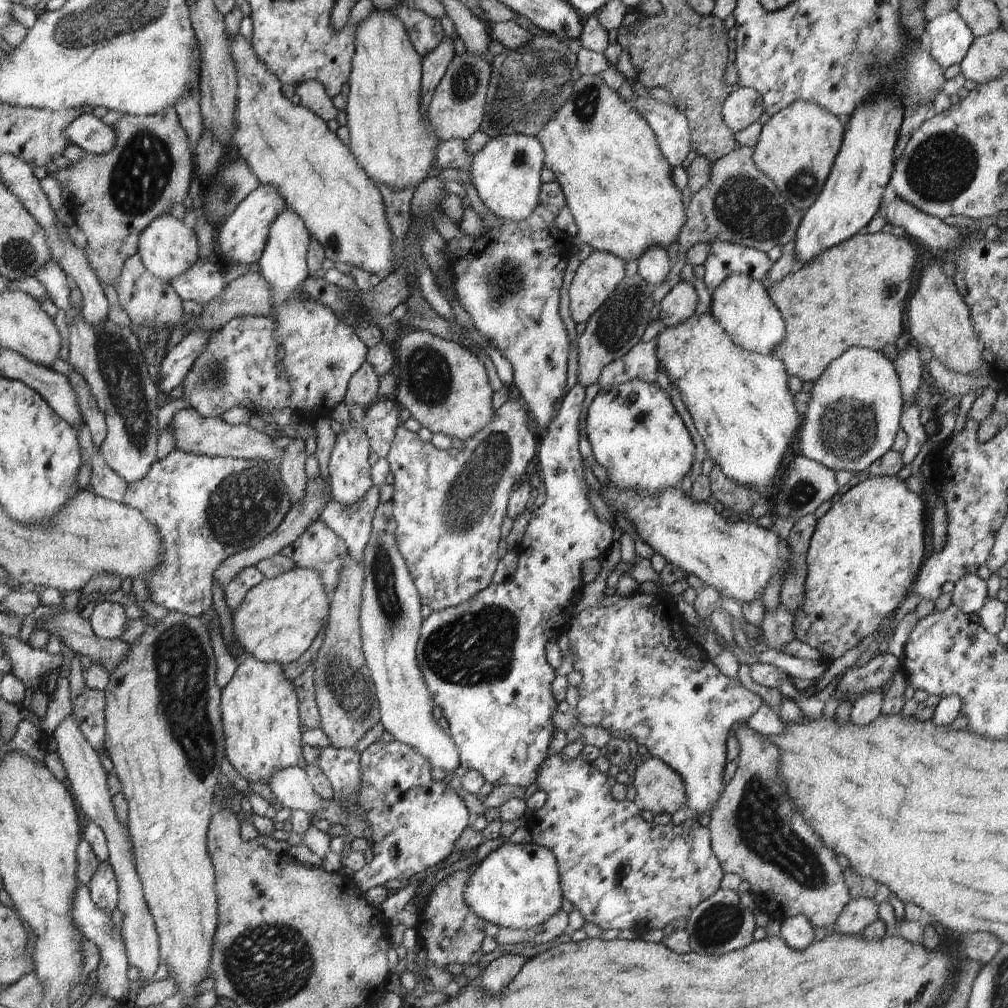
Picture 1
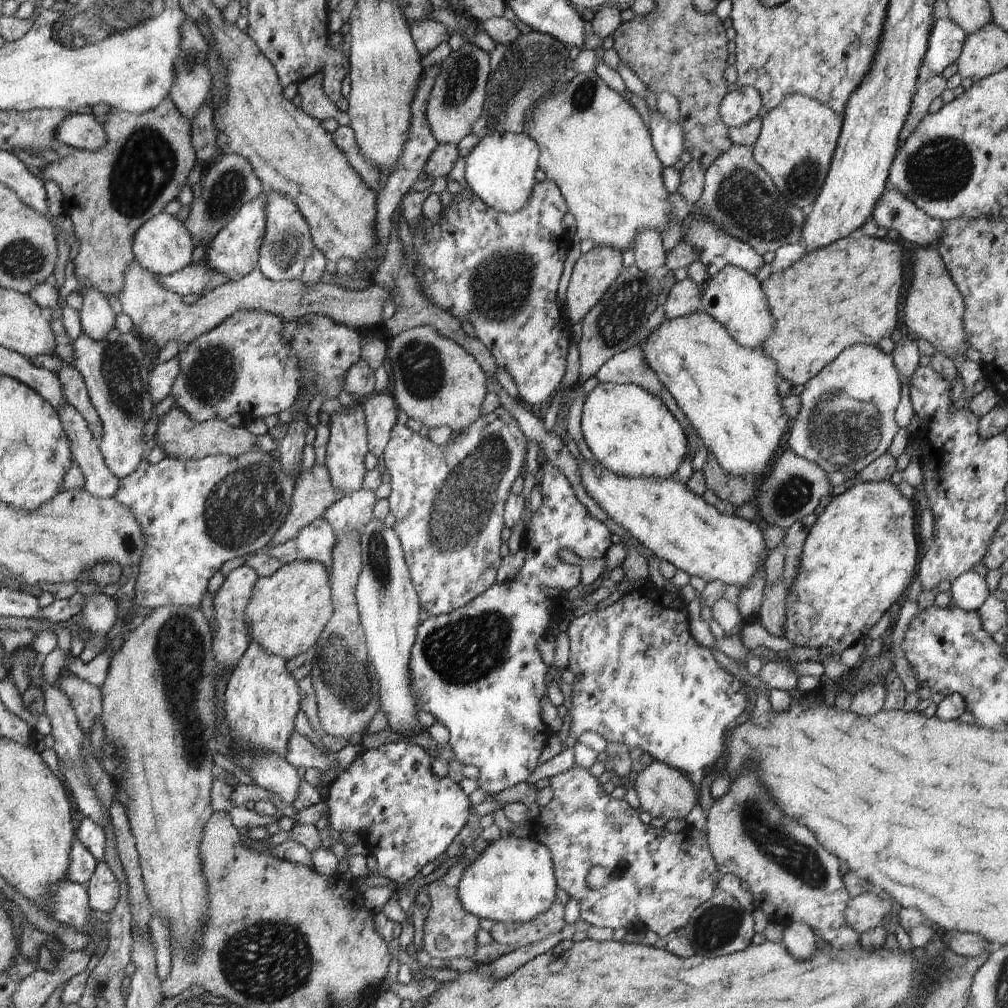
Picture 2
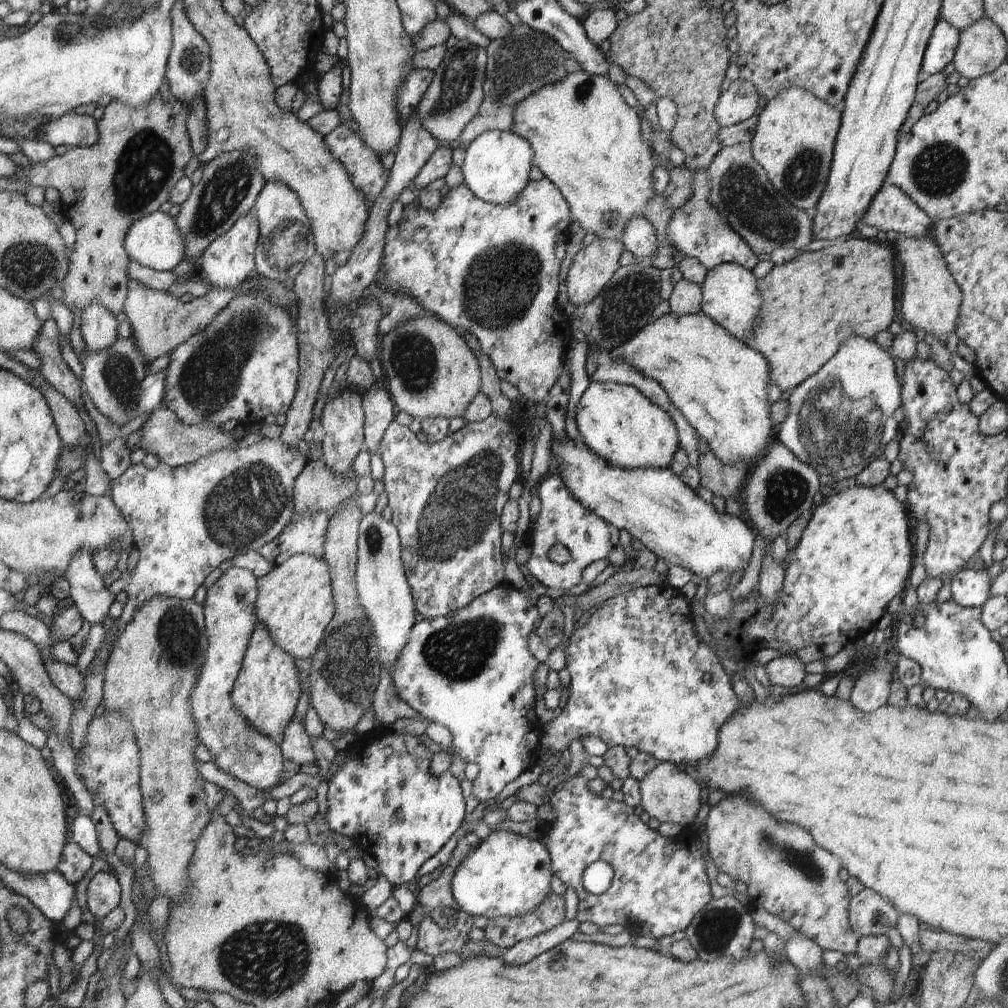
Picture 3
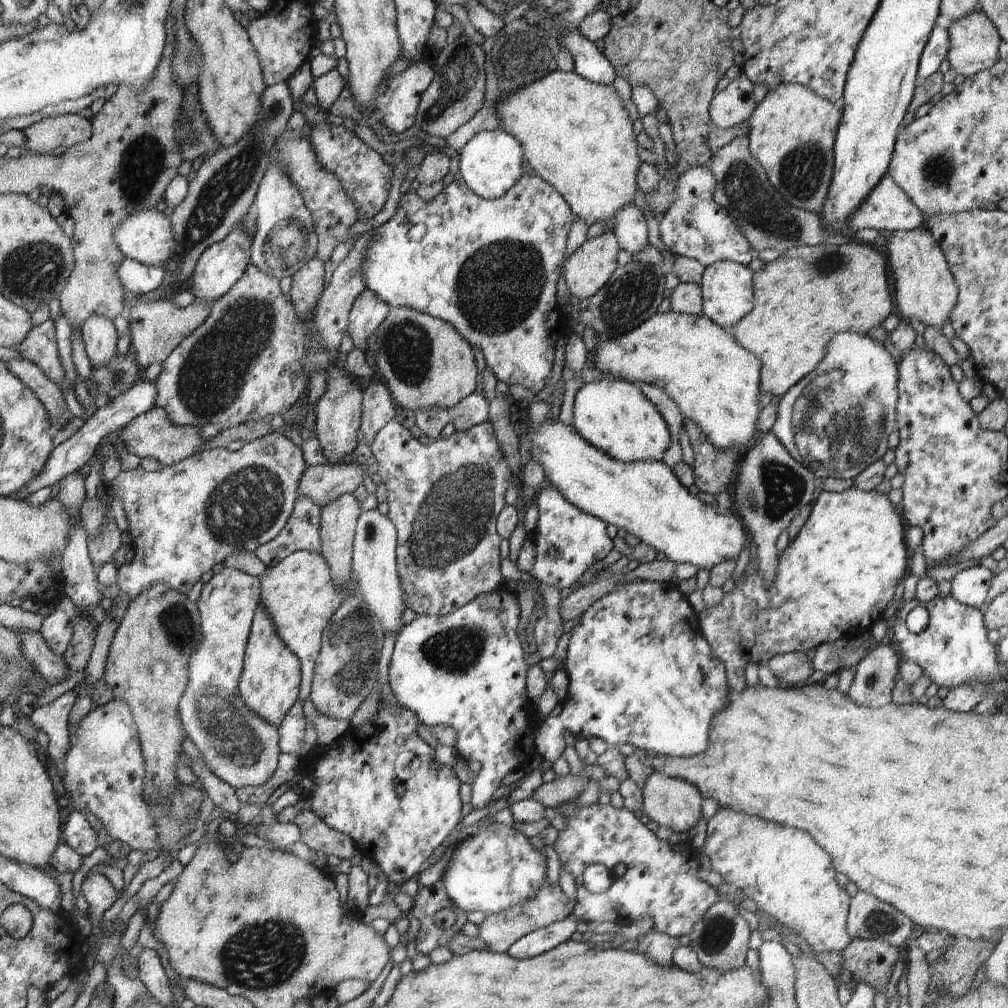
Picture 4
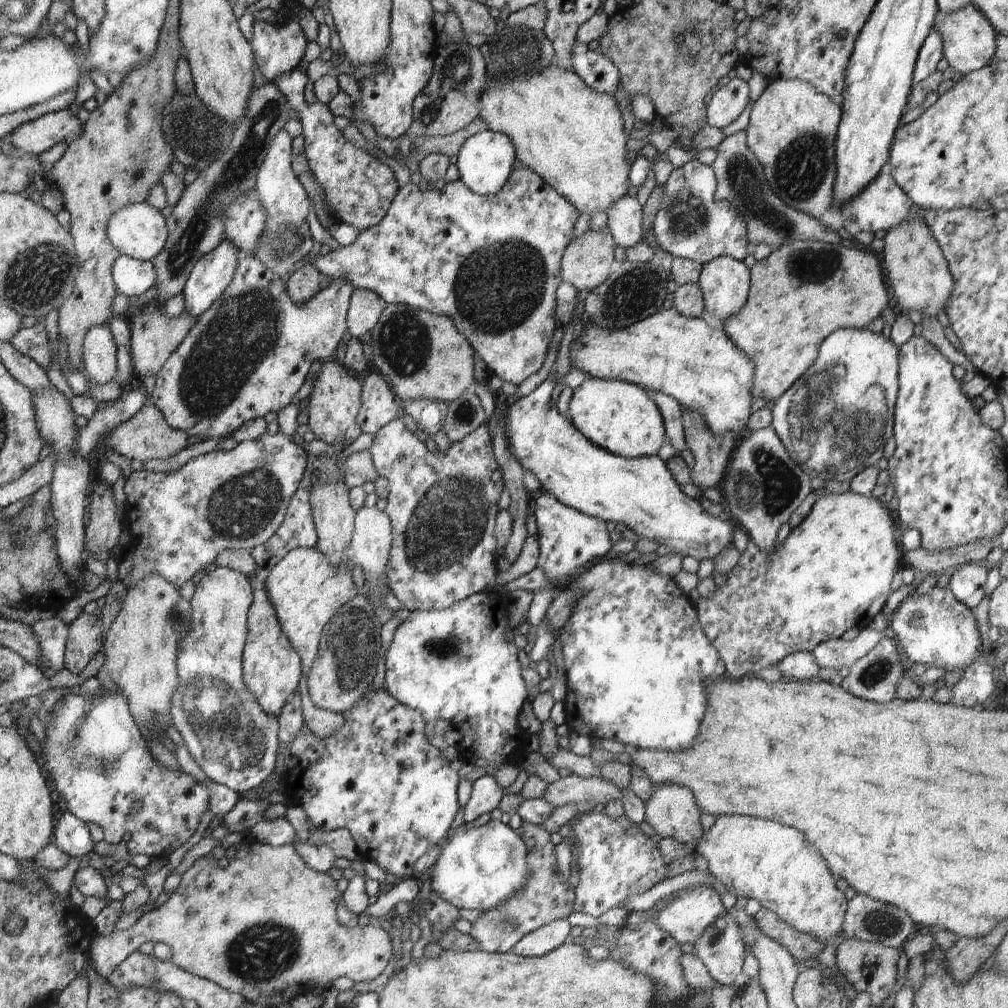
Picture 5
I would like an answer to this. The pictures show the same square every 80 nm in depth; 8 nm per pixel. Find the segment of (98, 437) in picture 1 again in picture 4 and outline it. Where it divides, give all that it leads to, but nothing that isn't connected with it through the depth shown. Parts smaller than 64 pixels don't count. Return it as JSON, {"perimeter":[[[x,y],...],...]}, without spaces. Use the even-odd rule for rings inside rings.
{"perimeter":[[[51,319],[32,327],[27,337],[14,349],[18,350],[22,357],[37,364],[39,369],[60,388],[73,387],[64,377],[64,370],[58,357],[54,322]]]}

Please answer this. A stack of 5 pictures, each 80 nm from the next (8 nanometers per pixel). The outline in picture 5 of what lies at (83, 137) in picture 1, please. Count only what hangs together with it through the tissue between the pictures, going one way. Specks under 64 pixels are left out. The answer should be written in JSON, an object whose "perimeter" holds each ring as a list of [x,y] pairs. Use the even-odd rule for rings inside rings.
{"perimeter":[[[68,109],[48,113],[17,126],[10,135],[16,148],[37,156],[58,142],[67,144],[82,132],[83,124]]]}

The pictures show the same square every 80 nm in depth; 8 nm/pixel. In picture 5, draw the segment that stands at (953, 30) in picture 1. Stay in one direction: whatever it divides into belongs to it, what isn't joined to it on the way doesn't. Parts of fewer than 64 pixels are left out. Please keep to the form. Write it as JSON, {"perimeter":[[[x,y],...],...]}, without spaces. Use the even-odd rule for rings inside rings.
{"perimeter":[[[932,28],[918,51],[913,70],[913,83],[927,79],[936,71],[936,64],[942,57],[944,57],[942,37]]]}

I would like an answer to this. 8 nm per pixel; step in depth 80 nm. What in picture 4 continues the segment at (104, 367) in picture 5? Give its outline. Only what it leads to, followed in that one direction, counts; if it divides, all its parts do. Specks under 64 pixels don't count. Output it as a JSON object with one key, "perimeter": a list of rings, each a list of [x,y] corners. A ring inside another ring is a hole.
{"perimeter":[[[93,315],[83,324],[81,336],[92,367],[103,367],[116,355],[119,337],[111,320]]]}

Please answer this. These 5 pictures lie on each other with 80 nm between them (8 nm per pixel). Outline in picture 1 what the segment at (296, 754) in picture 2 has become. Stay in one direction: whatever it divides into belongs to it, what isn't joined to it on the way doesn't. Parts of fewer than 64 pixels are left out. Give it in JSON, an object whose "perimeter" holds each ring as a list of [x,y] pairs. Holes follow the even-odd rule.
{"perimeter":[[[302,744],[301,755],[304,762],[318,766],[333,786],[333,796],[336,802],[347,801],[355,795],[359,787],[360,753],[350,748],[314,748]]]}

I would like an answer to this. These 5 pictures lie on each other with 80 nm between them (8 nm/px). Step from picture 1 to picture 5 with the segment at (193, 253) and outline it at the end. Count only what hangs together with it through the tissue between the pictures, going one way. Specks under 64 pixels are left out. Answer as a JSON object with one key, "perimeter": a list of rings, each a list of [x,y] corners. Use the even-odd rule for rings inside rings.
{"perimeter":[[[144,202],[130,203],[114,211],[107,220],[106,234],[120,255],[152,261],[164,248],[169,232],[160,211]]]}

